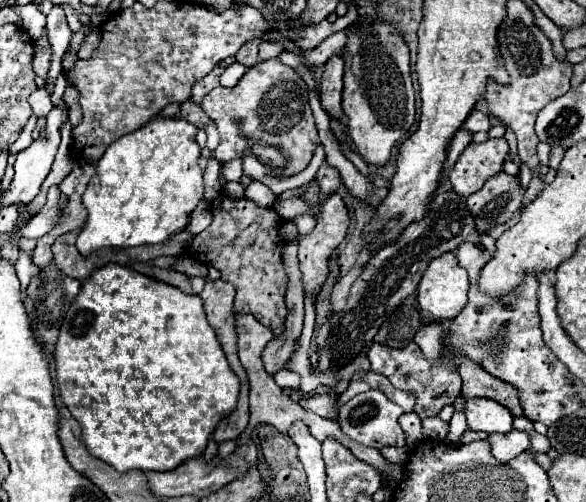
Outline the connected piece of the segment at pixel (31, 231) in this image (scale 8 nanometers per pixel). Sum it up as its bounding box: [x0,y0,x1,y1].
[16,185,62,239]

